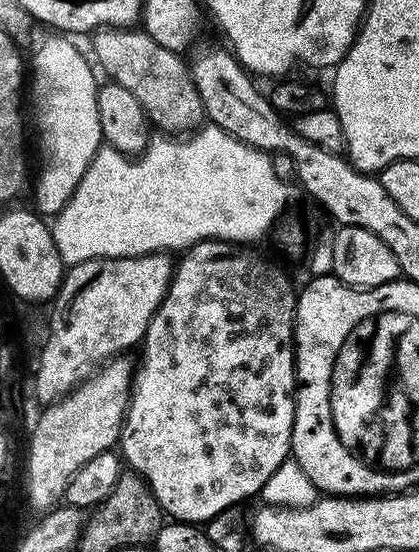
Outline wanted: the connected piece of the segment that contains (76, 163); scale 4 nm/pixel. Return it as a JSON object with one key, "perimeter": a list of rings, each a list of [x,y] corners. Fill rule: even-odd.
{"perimeter":[[[51,33],[51,38],[46,38],[34,50],[34,55],[28,58],[28,114],[34,117],[34,130],[38,133],[38,154],[42,157],[42,167],[38,170],[38,183],[33,183],[32,194],[34,190],[34,202],[37,213],[42,216],[53,216],[60,213],[64,208],[64,204],[68,204],[68,200],[76,192],[76,188],[80,184],[80,180],[84,176],[84,172],[88,172],[88,164],[92,164],[92,160],[96,156],[96,152],[103,145],[102,129],[100,128],[100,112],[96,110],[96,100],[98,99],[99,79],[94,79],[95,67],[92,65],[91,59],[86,58],[69,42],[69,37],[63,36],[61,33]]]}

